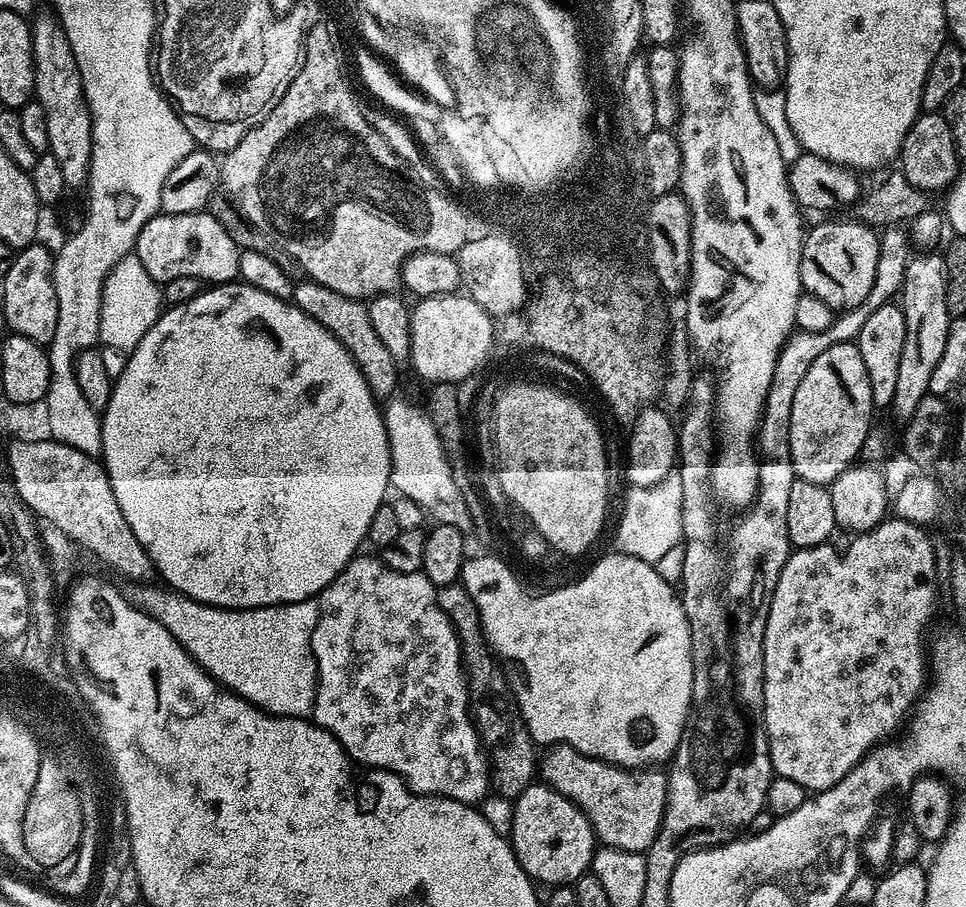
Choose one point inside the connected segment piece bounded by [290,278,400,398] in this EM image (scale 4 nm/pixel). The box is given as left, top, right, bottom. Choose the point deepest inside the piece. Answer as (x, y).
(349, 320)

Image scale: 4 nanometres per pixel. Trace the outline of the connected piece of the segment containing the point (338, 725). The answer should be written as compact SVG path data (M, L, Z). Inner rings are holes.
M358 554L320 591L318 603L320 617L312 635L312 653L316 659L316 701L310 713L311 719L320 728L325 728L344 747L344 753L357 765L368 770L392 772L405 781L414 792L422 796L445 796L463 804L479 805L489 795L490 760L482 751L480 734L470 711L468 678L462 659L460 640L456 636L450 618L438 606L436 585L424 577L423 571L402 574L385 566L383 559Z

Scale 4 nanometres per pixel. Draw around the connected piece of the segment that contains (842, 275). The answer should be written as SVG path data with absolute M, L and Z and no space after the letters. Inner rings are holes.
M828 220L809 231L802 246L801 289L826 302L833 310L853 308L866 302L878 270L880 238L875 227L850 220Z

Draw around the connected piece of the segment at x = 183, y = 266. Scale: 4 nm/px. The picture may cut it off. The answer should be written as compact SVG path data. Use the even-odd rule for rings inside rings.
M206 210L190 214L166 212L152 216L138 234L134 254L142 266L146 266L146 274L153 276L157 282L170 278L198 278L215 286L235 281L240 275L238 258L241 249Z

